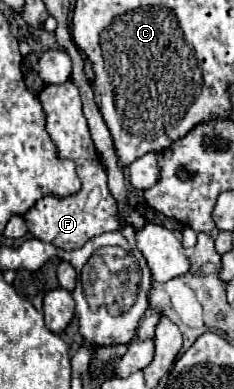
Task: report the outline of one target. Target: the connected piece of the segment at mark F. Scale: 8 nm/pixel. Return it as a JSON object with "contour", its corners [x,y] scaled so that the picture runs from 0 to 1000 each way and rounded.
{"contour":[[[278,208],[261,219],[192,219],[192,229],[167,239],[184,285],[201,296],[201,342],[218,347],[226,368],[244,373],[252,404],[312,409],[329,424],[329,450],[346,455],[346,491],[286,506],[286,512],[244,512],[201,501],[192,512],[158,517],[141,537],[107,548],[107,573],[124,594],[158,609],[184,614],[192,625],[226,625],[278,645],[312,645],[355,635],[372,614],[457,599],[457,594],[517,594],[517,568],[509,568],[509,542],[500,542],[500,517],[457,486],[457,445],[423,414],[423,398],[406,388],[406,373],[380,347],[372,306],[355,296],[355,265],[338,249],[338,229],[303,213]]]}

